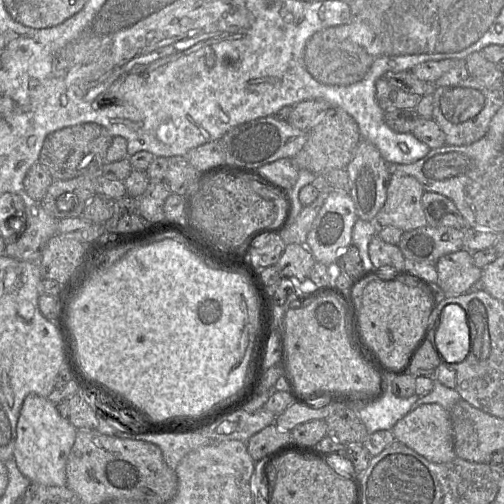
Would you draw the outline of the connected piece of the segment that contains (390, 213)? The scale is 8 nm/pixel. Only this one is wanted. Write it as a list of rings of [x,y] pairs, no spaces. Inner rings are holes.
[[[391,174],[387,198],[375,218],[375,224],[378,228],[392,226],[403,232],[428,225],[421,201],[424,192],[416,178]]]

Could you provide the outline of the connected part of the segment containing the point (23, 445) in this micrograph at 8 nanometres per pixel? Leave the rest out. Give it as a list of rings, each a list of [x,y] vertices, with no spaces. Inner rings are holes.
[[[28,394],[23,401],[16,425],[13,459],[21,473],[30,480],[47,486],[66,486],[66,464],[77,429],[64,419],[48,398]]]

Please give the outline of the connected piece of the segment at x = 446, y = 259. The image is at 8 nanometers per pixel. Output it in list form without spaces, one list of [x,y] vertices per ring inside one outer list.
[[[467,249],[450,253],[441,257],[435,264],[438,278],[436,285],[445,293],[445,297],[459,296],[467,291],[482,277],[482,269],[473,263],[472,253]]]

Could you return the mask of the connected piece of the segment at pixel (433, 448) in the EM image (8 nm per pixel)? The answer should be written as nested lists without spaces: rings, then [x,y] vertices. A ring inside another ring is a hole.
[[[423,404],[411,410],[392,428],[396,441],[433,463],[447,463],[456,458],[450,413],[439,404]]]

